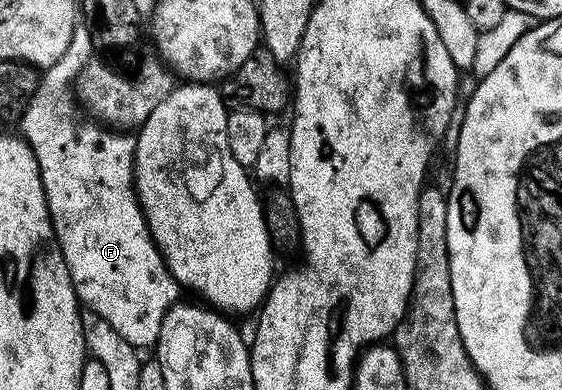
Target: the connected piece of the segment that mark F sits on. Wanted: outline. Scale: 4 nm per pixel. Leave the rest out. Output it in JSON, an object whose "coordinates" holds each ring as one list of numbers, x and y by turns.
{"coordinates":[[76,25,65,56,42,71,37,92,23,117,18,119,17,130,33,148,33,156,37,156,55,238,59,241,80,303,101,316,101,320,107,321,117,331,117,336,124,338,131,346,151,348,159,340,165,316,180,301,181,287,156,248,143,209,138,206,139,196,135,193,135,138,130,133,116,132,90,121,79,123,75,115,77,95,73,83,92,58,91,32,86,25]]}

